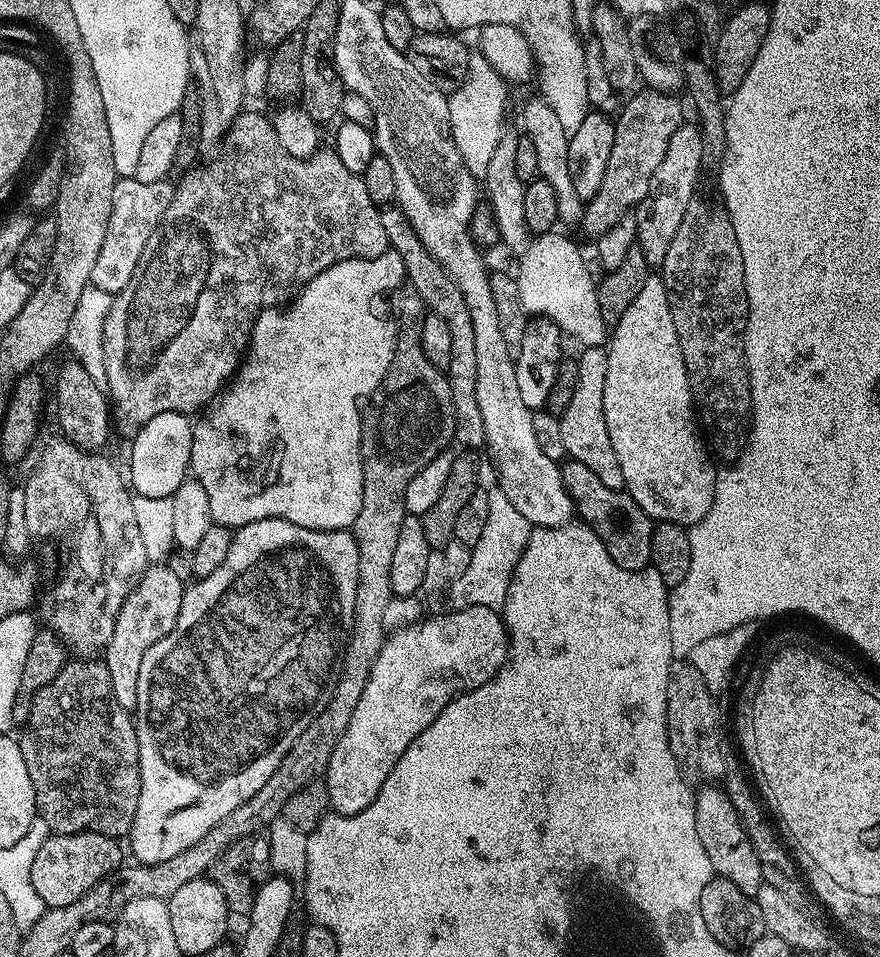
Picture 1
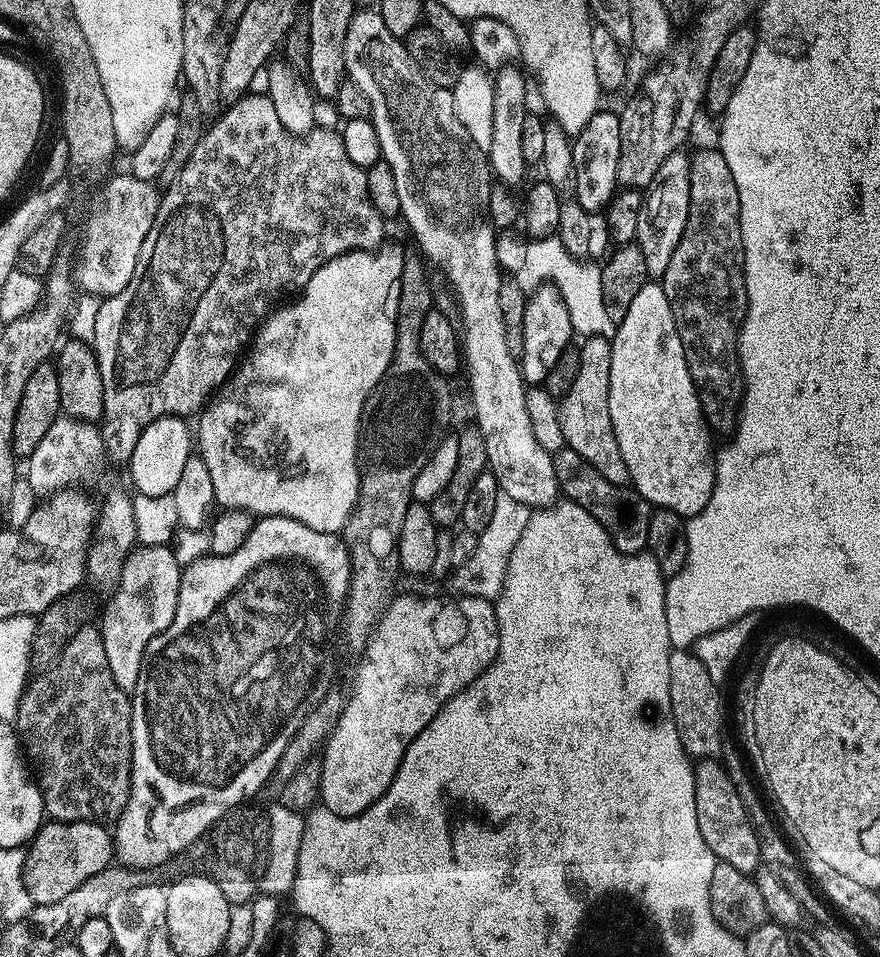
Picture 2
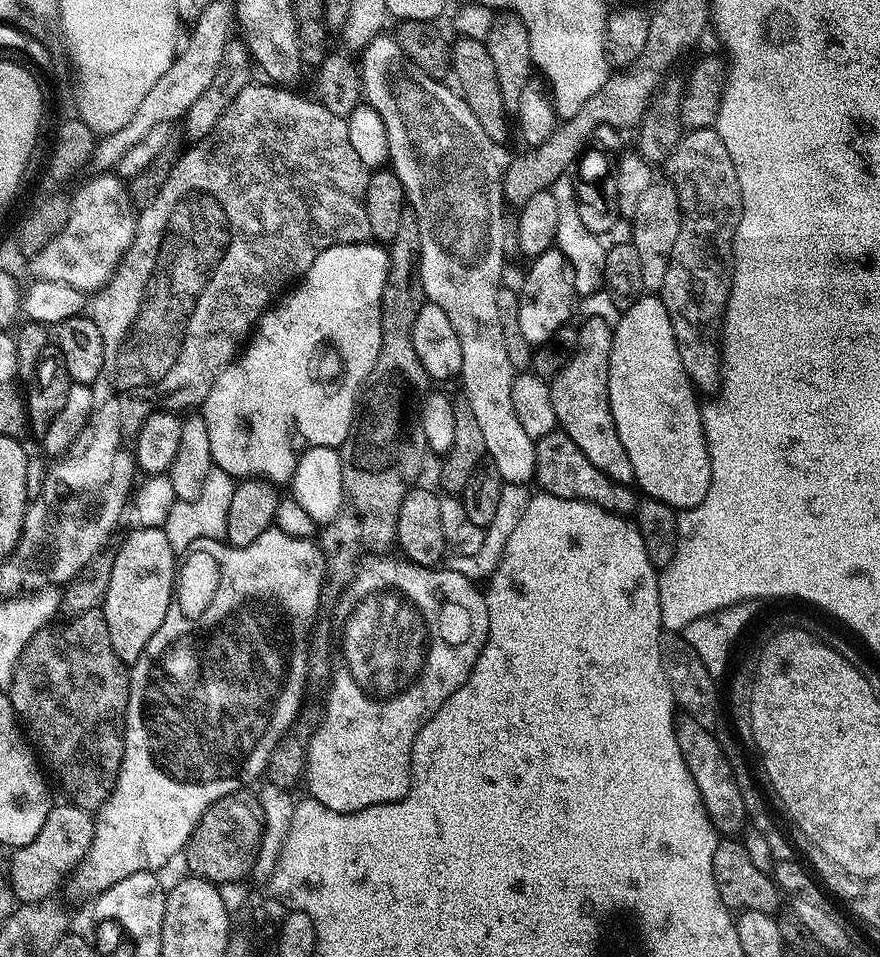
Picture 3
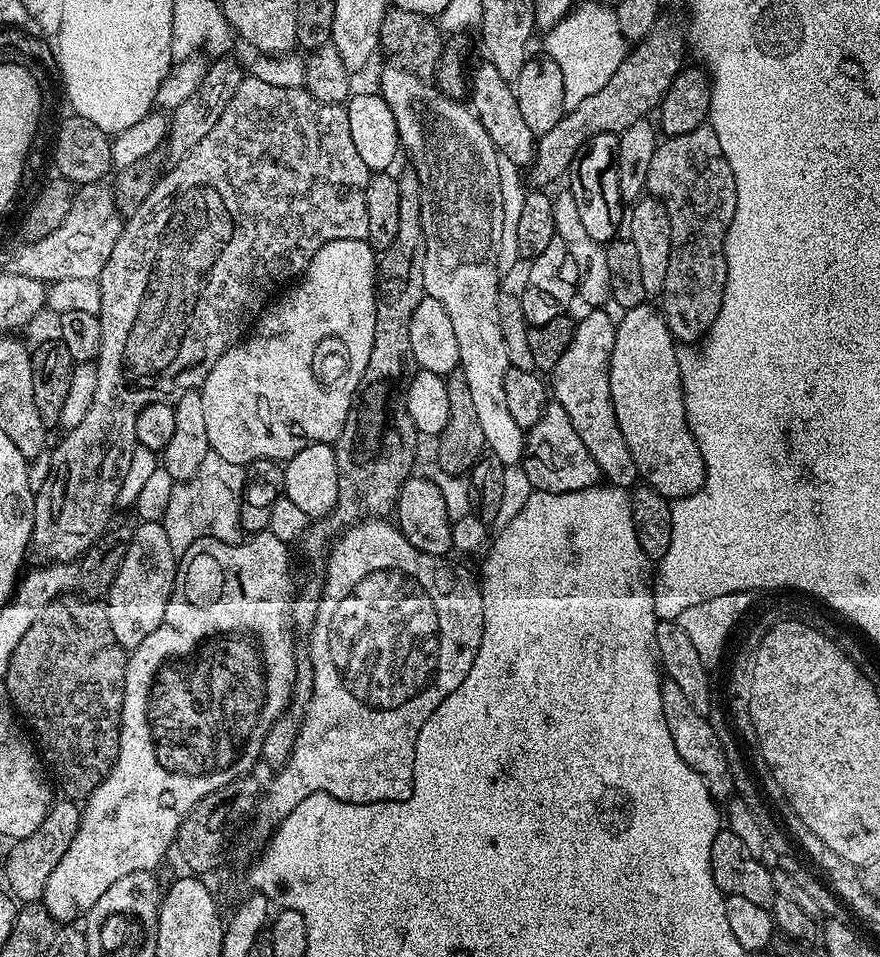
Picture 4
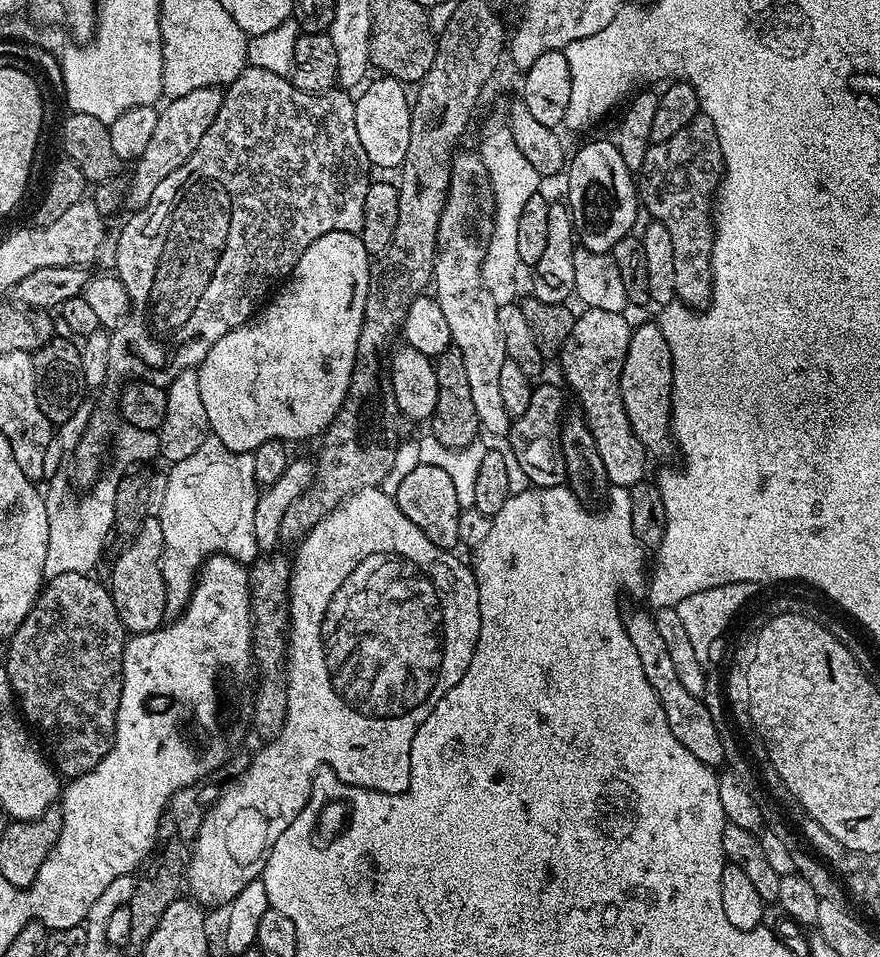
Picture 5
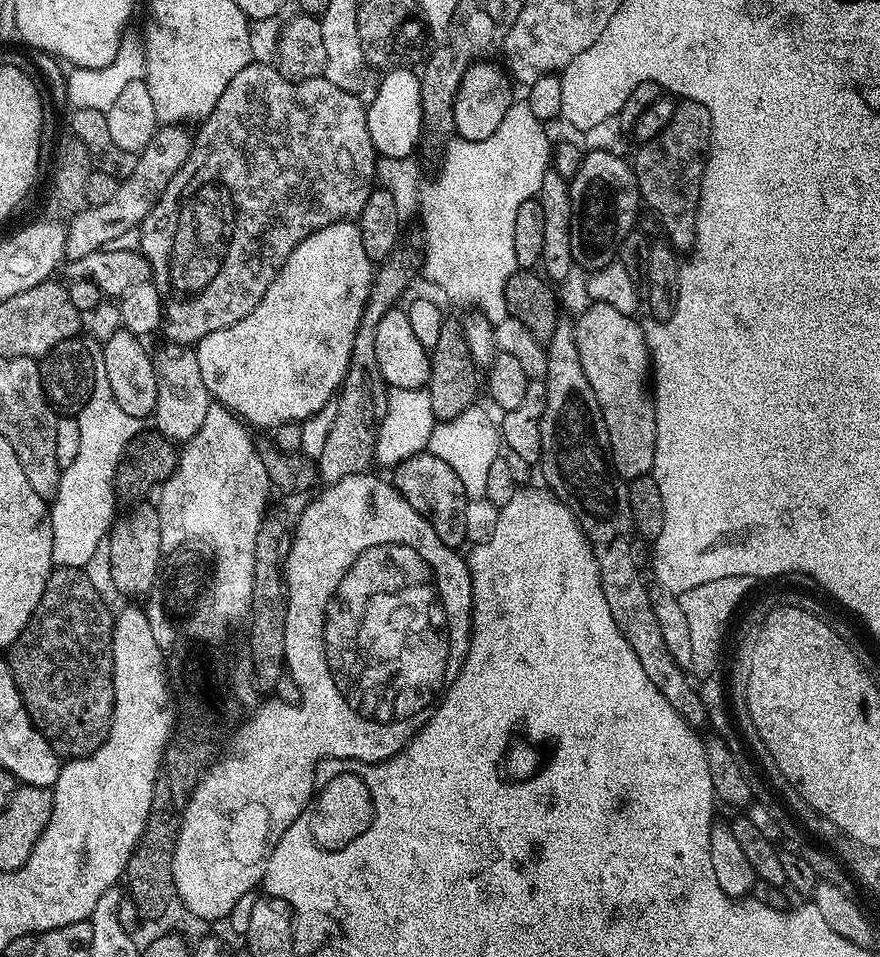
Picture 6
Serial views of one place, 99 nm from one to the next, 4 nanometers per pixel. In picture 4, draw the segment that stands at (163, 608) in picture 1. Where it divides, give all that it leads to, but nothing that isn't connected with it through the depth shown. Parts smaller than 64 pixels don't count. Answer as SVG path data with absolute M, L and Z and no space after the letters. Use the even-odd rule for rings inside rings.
M146 520L135 525L132 541L122 558L122 566L118 566L118 578L114 578L114 586L110 586L106 597L106 607L110 614L110 627L114 630L114 638L126 650L142 646L142 642L158 626L162 626L162 618L166 618L166 602L170 602L170 594L178 579L178 553L170 546L170 538L166 538L166 530L159 520Z

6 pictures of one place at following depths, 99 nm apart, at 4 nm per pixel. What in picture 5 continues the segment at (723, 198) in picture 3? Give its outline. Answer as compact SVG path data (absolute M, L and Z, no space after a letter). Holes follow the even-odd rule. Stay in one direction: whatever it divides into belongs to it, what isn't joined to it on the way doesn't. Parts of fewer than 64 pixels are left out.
M703 114L695 116L674 138L666 142L651 143L646 150L646 158L638 171L638 199L643 211L649 212L652 220L662 222L670 234L670 243L674 245L674 286L676 300L693 309L703 310L712 301L712 251L716 226L714 223L714 201L720 182L724 178L724 155L714 130L714 122Z

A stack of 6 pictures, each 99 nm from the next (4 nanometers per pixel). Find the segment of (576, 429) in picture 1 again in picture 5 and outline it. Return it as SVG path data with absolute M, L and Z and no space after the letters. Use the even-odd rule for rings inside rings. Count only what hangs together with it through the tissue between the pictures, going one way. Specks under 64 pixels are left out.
M589 308L581 313L576 316L574 326L570 330L570 338L566 338L558 357L560 368L564 371L563 383L571 395L572 392L576 395L576 400L580 403L577 404L579 411L584 413L588 428L594 434L594 444L598 446L598 454L602 457L602 464L606 466L609 485L630 489L639 480L645 479L647 472L644 471L650 463L650 457L645 452L642 442L638 442L634 434L634 426L630 426L630 418L627 417L626 406L622 404L620 389L622 364L626 362L626 350L630 346L633 327L626 322L622 312Z

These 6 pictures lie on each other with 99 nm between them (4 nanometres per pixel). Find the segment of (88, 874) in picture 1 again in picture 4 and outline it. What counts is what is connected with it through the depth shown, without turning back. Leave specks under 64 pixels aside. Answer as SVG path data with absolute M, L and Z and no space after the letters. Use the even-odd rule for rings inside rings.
M67 798L57 799L48 809L46 818L42 818L42 826L38 826L34 834L17 840L11 845L12 849L4 860L4 876L8 879L7 891L21 905L43 901L46 878L50 878L54 866L62 862L62 854L70 850L70 842L74 842L74 834L78 834L81 811L81 805L77 801Z

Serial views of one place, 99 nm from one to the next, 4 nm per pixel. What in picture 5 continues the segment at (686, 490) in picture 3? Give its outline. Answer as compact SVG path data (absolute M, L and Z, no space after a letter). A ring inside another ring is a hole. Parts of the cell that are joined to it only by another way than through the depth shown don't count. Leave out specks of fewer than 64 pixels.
M659 323L640 324L632 329L626 362L622 364L622 404L626 406L630 426L649 457L664 456L673 451L672 438L672 355Z

